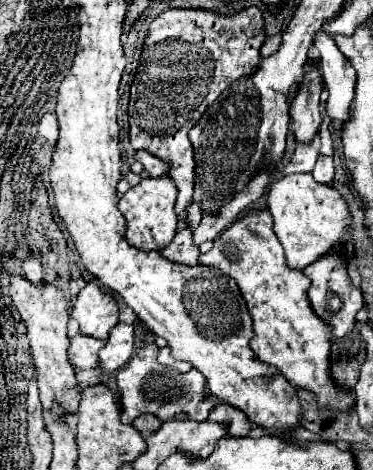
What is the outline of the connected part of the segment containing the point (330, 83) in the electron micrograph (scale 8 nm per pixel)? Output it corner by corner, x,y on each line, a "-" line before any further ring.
317,32
315,48
321,56
321,72
325,78
325,88
329,90
327,100
327,114
333,120
345,124
349,120
351,102
355,96
355,70
351,68
349,60
341,54
333,38
325,36
325,32

